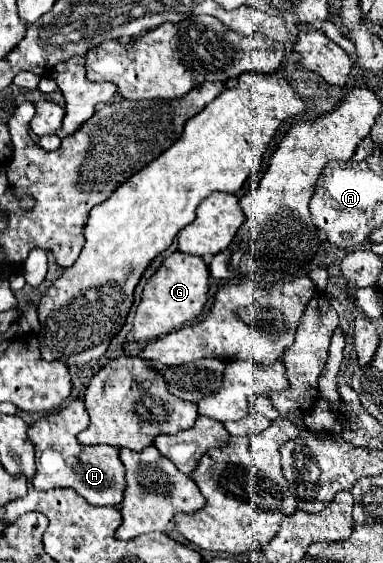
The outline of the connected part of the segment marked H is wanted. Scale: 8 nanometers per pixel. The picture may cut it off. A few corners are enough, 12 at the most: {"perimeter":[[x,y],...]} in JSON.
{"perimeter":[[82,399],[44,415],[34,487],[72,487],[92,505],[120,505],[118,447],[82,447]]}

